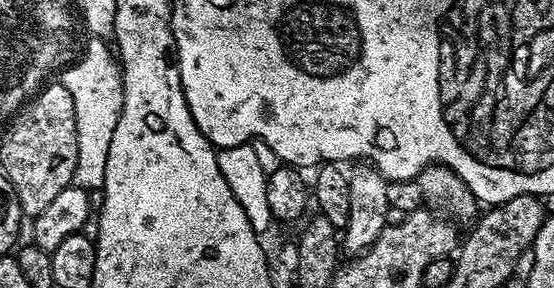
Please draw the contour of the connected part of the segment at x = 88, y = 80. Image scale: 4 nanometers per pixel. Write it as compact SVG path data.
M105 39L85 41L82 57L61 73L60 83L72 94L76 106L76 170L73 187L101 189L104 170L108 166L108 146L112 146L112 130L122 113L122 69Z

